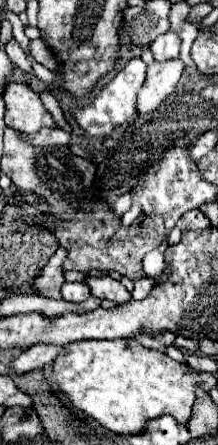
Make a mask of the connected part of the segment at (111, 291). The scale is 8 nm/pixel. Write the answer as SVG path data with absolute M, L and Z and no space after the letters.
M88 276L88 278L84 278L84 284L90 288L92 296L102 298L102 300L108 298L108 300L114 300L116 304L124 304L132 298L130 292L118 280L110 278L110 276L94 276L94 278Z

